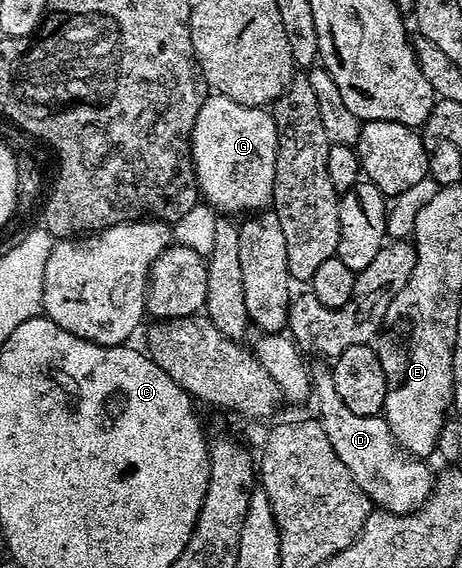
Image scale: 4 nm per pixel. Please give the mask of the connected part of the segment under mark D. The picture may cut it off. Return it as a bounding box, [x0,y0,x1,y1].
[310,362,434,516]

